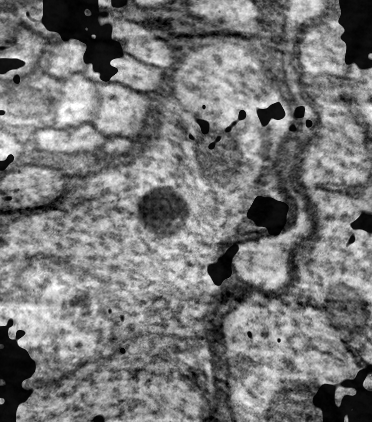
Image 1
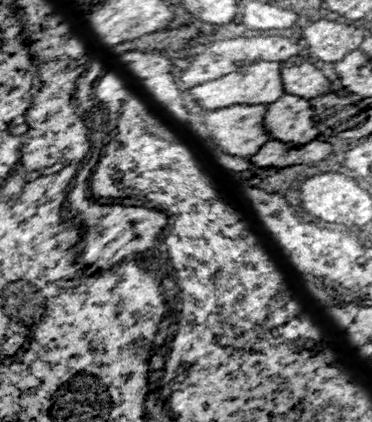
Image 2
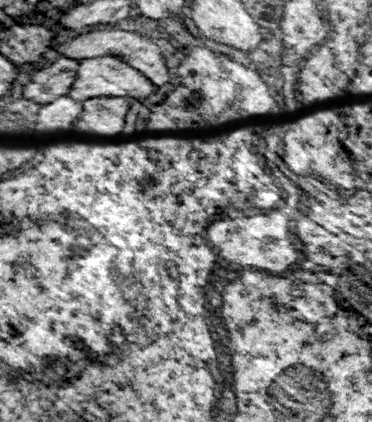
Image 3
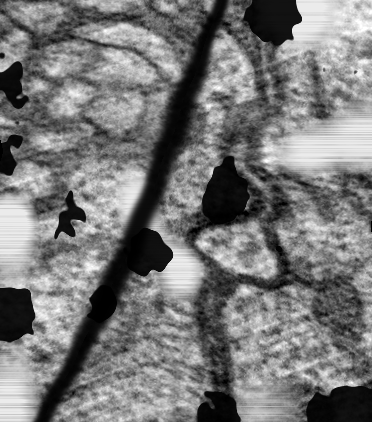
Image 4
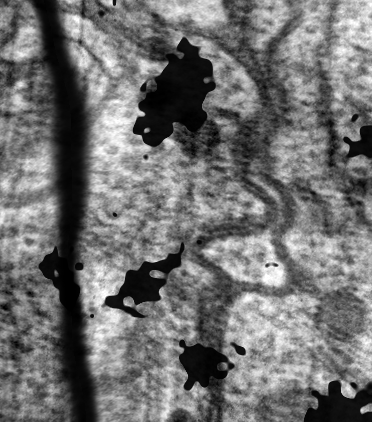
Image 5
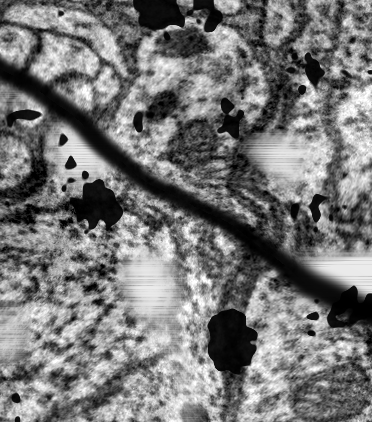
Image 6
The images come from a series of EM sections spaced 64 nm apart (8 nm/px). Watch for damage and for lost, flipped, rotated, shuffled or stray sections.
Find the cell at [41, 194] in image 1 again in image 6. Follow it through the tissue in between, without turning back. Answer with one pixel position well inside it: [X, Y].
[7, 165]

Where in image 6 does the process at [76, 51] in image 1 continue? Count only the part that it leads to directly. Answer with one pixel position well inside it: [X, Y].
[12, 48]

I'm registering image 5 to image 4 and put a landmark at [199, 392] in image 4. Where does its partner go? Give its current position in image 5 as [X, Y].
[193, 394]

